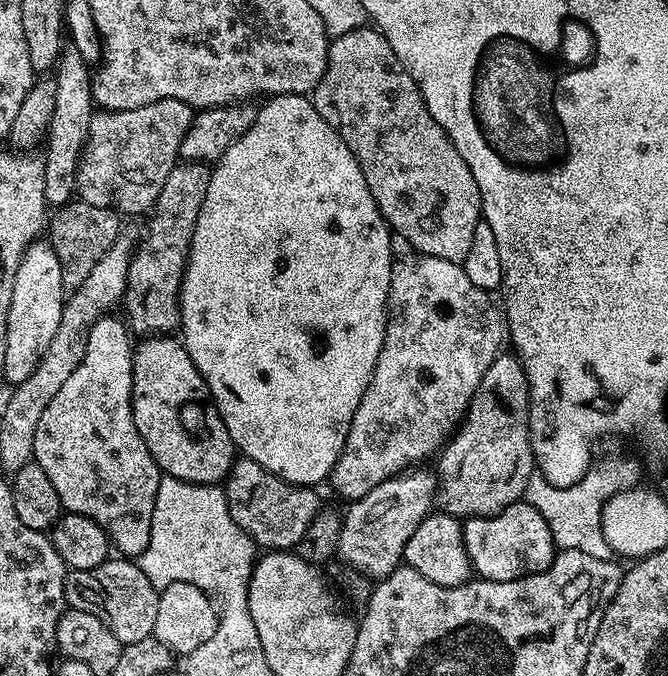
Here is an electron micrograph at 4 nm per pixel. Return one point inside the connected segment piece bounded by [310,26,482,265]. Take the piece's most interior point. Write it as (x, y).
(422, 186)

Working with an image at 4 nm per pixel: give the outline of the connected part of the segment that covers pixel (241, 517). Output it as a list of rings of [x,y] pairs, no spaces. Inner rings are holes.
[[[240,458],[233,463],[232,471],[226,477],[226,483],[223,485],[224,495],[228,498],[228,513],[234,518],[234,522],[248,537],[253,545],[259,546],[264,550],[292,550],[300,543],[301,538],[306,534],[310,522],[322,507],[322,501],[315,487],[297,486],[288,484],[282,478],[270,474],[258,462],[247,458]]]

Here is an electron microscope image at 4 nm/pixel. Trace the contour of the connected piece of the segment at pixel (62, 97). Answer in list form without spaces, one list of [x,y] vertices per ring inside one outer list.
[[[65,47],[54,69],[54,114],[46,137],[48,150],[42,154],[45,205],[63,206],[73,199],[76,192],[76,171],[80,169],[80,157],[83,156],[84,147],[88,144],[88,131],[94,115],[92,78],[89,61],[84,60],[76,48]]]

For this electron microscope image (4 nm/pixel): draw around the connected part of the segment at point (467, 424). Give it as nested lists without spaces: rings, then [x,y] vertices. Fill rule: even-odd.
[[[504,350],[498,358],[494,358],[494,362],[490,362],[490,370],[482,374],[482,382],[478,382],[478,390],[474,390],[472,401],[468,403],[466,419],[455,429],[454,435],[447,441],[436,462],[434,471],[438,487],[434,504],[447,516],[496,516],[523,497],[528,479],[534,475],[534,461],[528,429],[528,379],[519,356]]]

